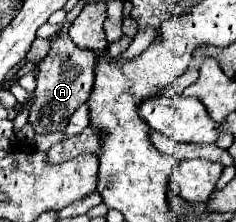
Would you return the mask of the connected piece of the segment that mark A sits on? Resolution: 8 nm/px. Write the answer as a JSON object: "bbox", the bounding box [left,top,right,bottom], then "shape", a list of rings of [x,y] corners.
{"bbox":[28,24,96,134],"shape":[[[70,24],[62,26],[62,30],[52,40],[52,48],[48,56],[38,64],[40,72],[36,76],[36,92],[34,92],[32,112],[28,118],[28,122],[34,126],[38,134],[62,132],[68,126],[70,116],[88,100],[92,92],[96,56],[92,51],[76,48],[68,36],[68,28]]]}

